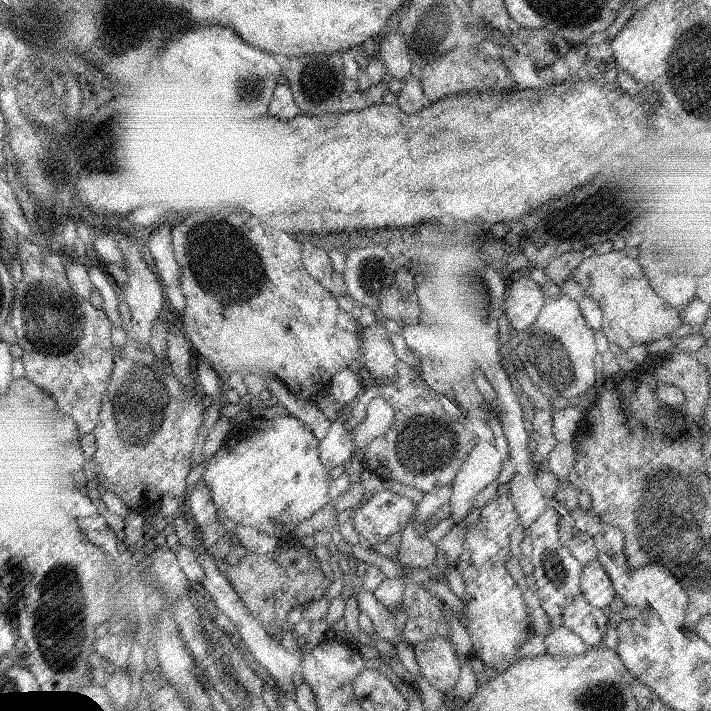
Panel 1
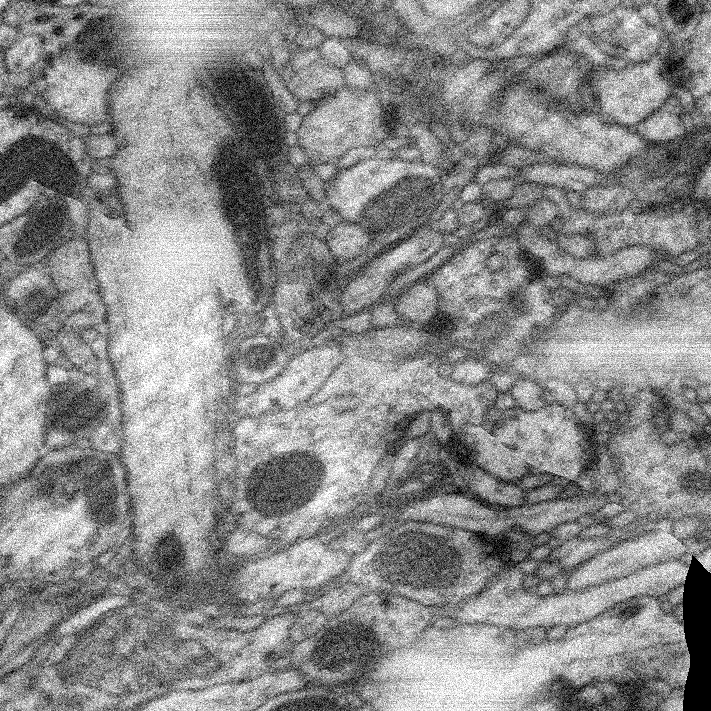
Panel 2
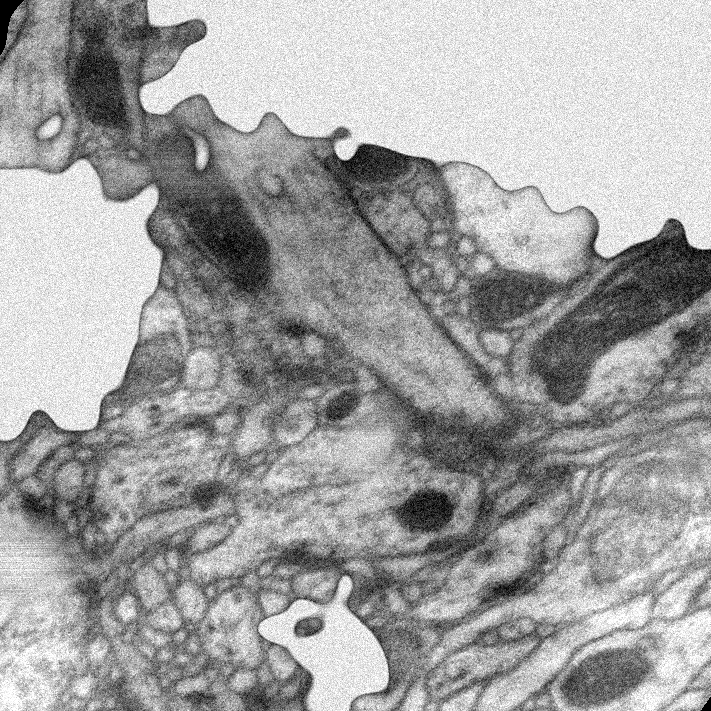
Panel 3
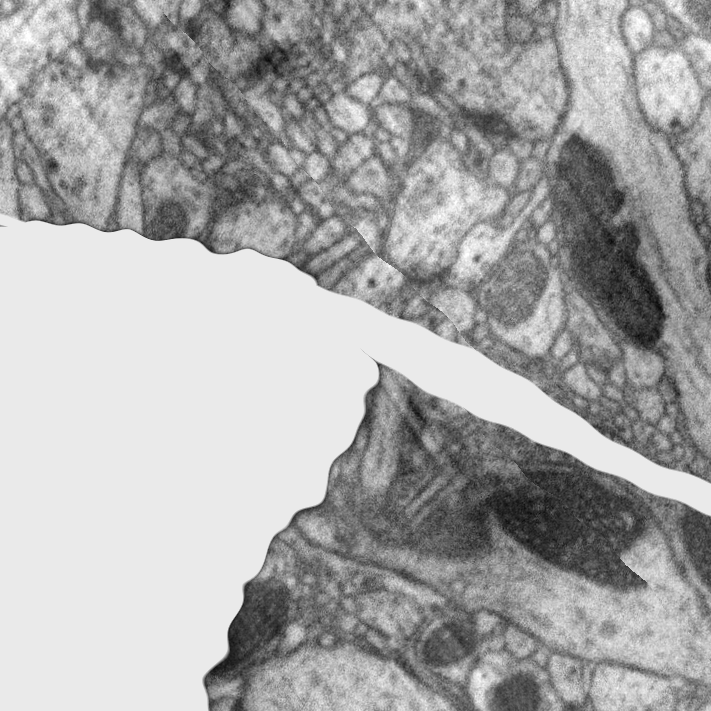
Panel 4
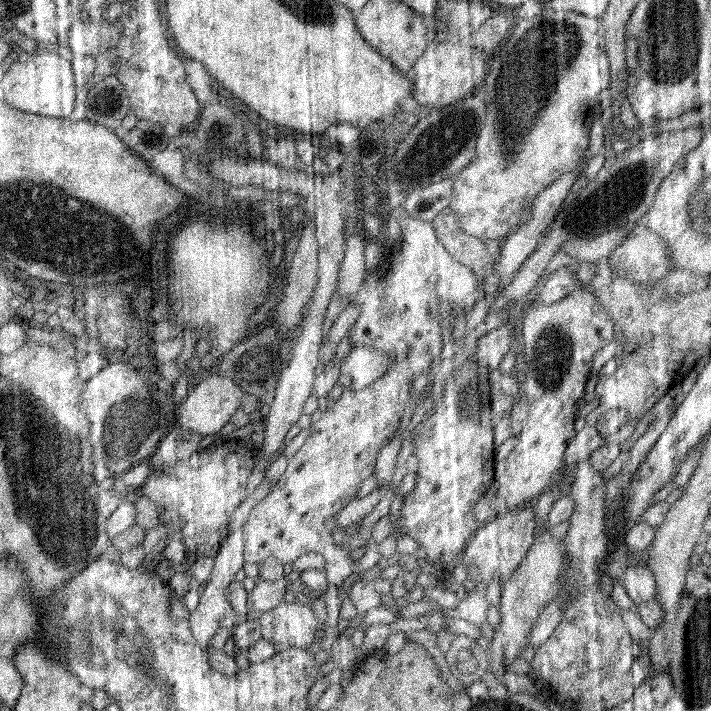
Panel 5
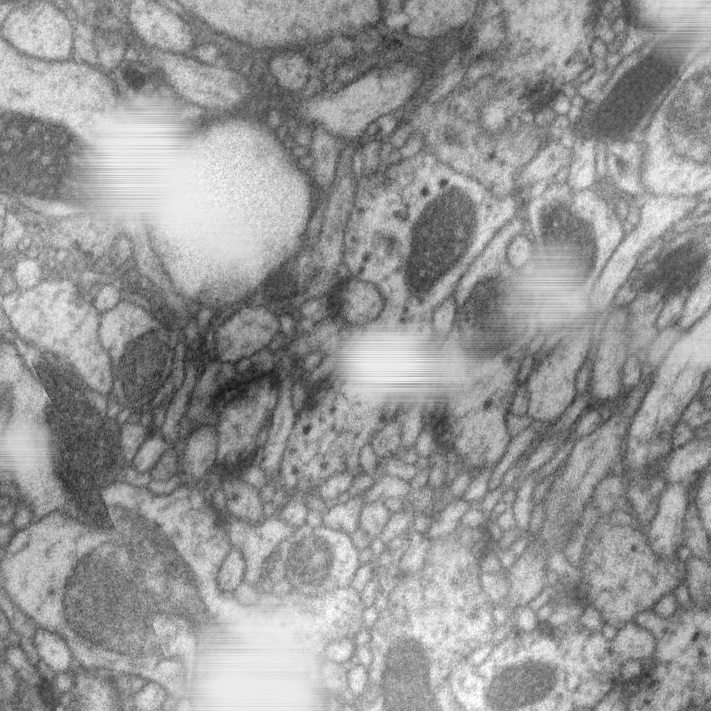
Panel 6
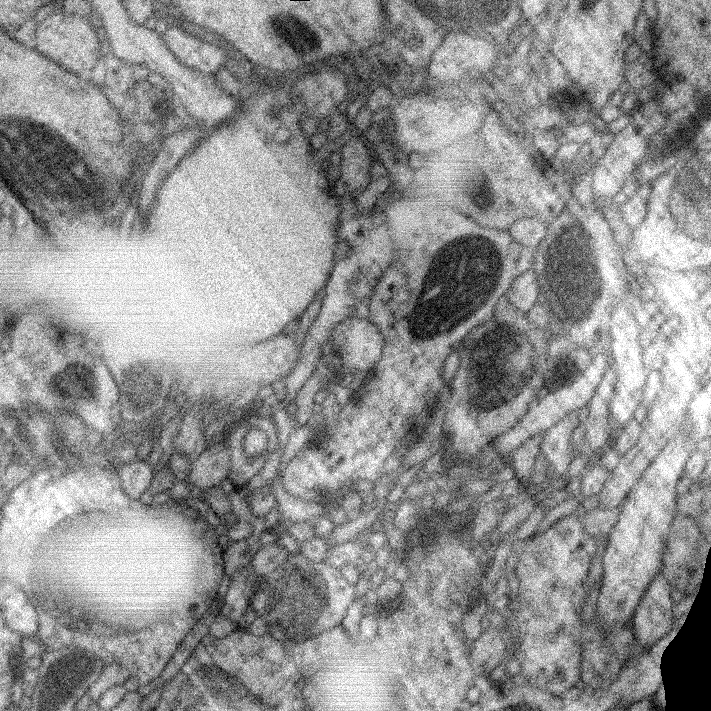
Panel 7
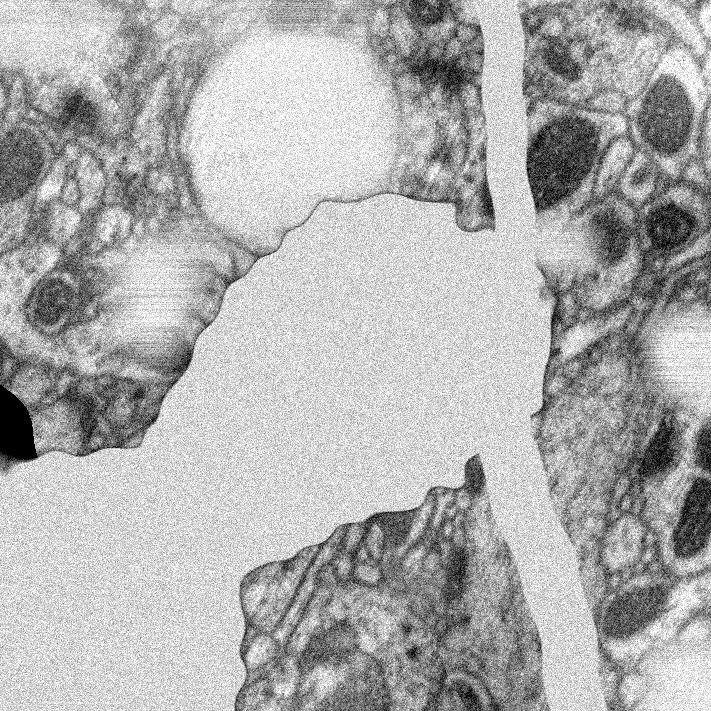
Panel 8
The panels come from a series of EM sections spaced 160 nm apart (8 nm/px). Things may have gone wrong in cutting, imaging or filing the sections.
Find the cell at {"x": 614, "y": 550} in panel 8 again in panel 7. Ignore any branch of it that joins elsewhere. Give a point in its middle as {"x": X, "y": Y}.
{"x": 489, "y": 650}

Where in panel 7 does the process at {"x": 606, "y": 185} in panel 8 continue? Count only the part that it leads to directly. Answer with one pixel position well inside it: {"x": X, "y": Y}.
{"x": 525, "y": 291}

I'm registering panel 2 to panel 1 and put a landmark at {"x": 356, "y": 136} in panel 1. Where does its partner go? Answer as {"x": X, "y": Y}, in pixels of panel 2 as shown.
{"x": 140, "y": 365}

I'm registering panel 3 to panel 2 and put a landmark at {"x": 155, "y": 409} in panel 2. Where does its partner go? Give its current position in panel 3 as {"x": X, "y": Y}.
{"x": 437, "y": 364}

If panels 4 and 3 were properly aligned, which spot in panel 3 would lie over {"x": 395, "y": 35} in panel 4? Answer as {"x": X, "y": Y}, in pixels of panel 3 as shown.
{"x": 98, "y": 646}

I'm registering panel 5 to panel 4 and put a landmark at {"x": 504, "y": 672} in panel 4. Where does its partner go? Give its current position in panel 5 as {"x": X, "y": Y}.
{"x": 170, "y": 107}

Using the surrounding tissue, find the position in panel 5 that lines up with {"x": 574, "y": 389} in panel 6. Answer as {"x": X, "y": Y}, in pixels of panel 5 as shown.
{"x": 551, "y": 476}

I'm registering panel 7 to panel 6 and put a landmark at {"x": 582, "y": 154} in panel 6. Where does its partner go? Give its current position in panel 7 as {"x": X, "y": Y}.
{"x": 599, "y": 210}

